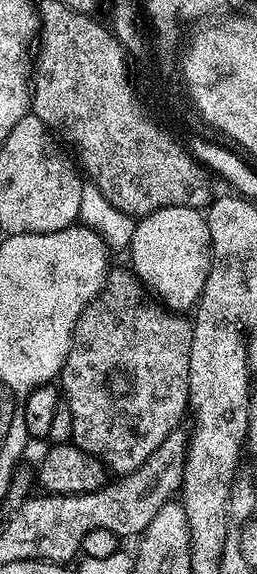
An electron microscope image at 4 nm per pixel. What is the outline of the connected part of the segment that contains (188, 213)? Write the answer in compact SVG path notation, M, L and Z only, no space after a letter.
M168 206L141 217L135 223L128 255L134 275L170 312L189 313L202 296L210 270L211 244L205 215L197 208Z

